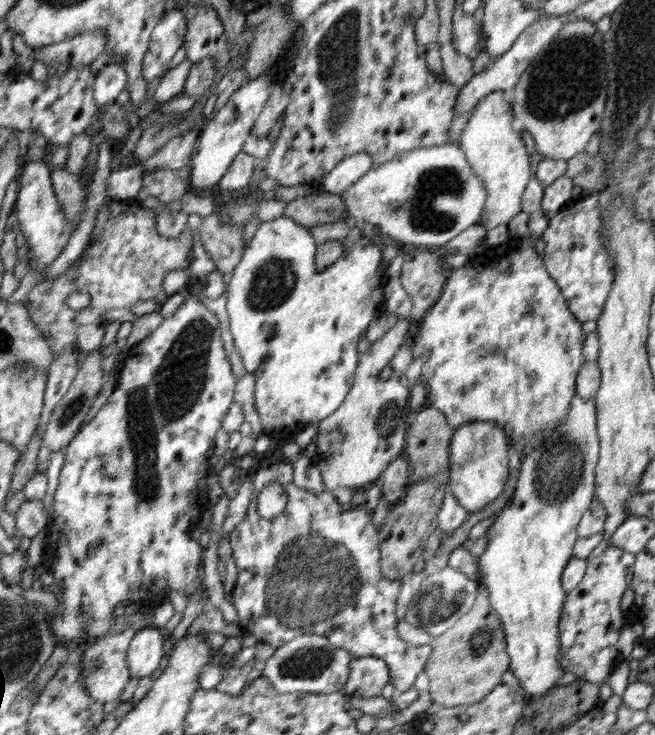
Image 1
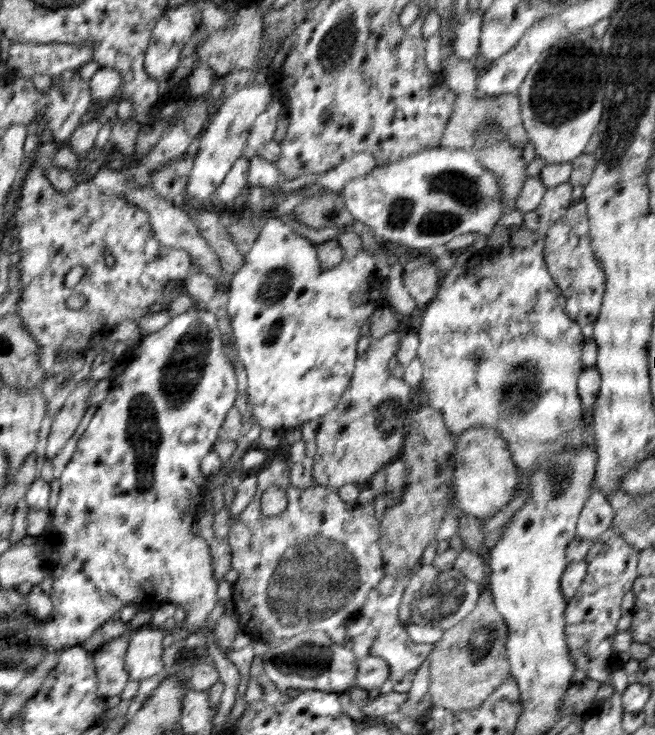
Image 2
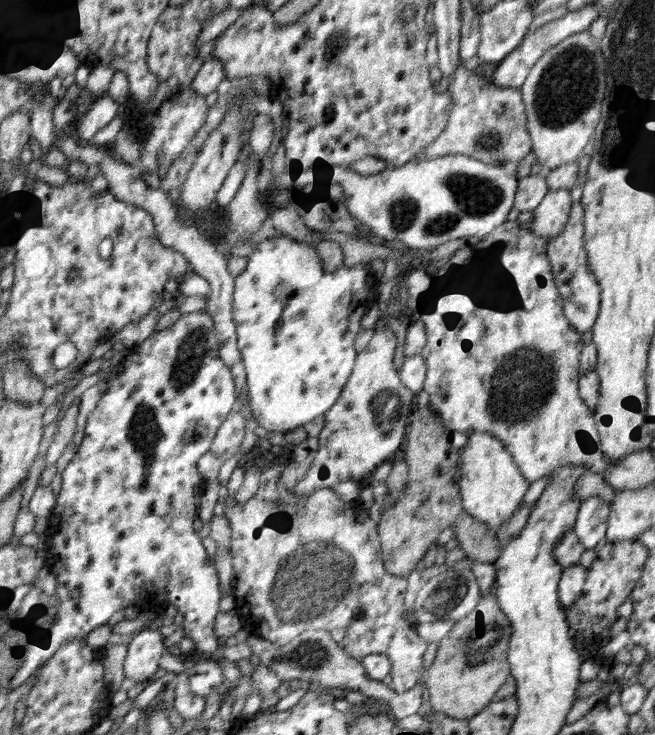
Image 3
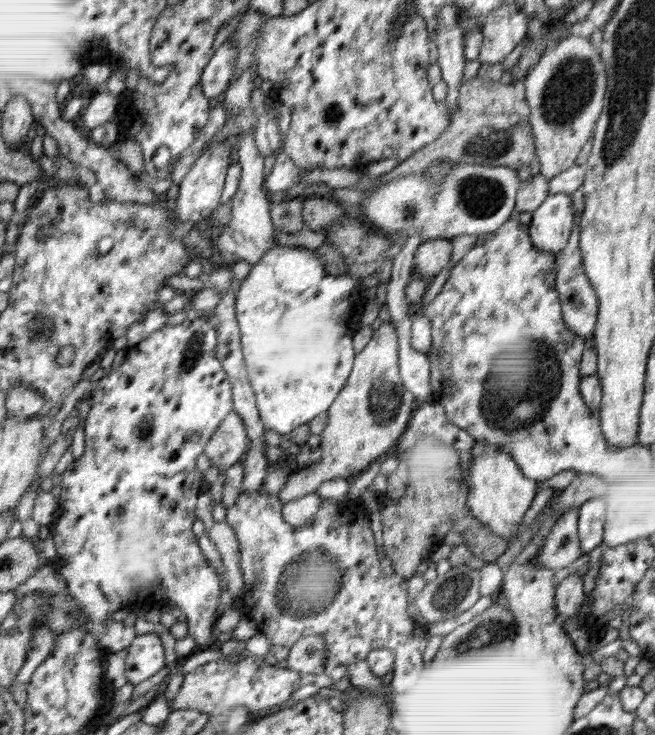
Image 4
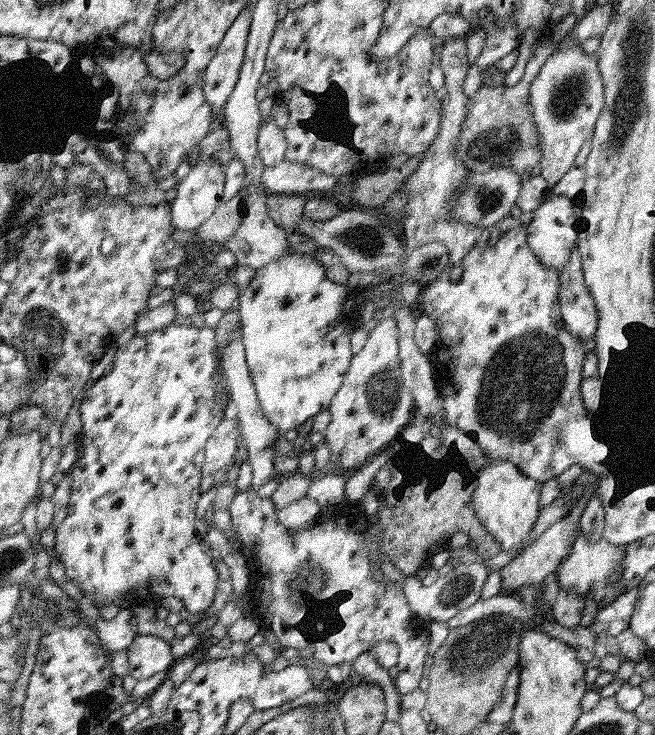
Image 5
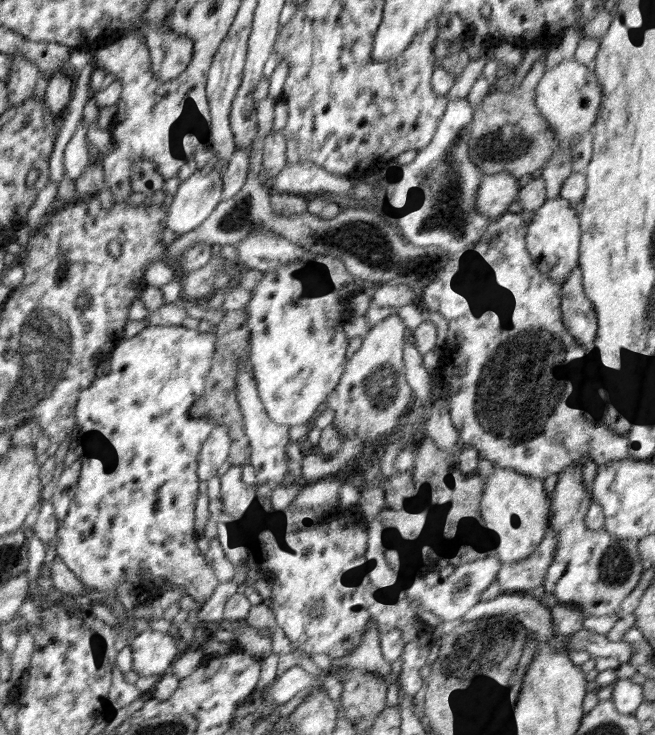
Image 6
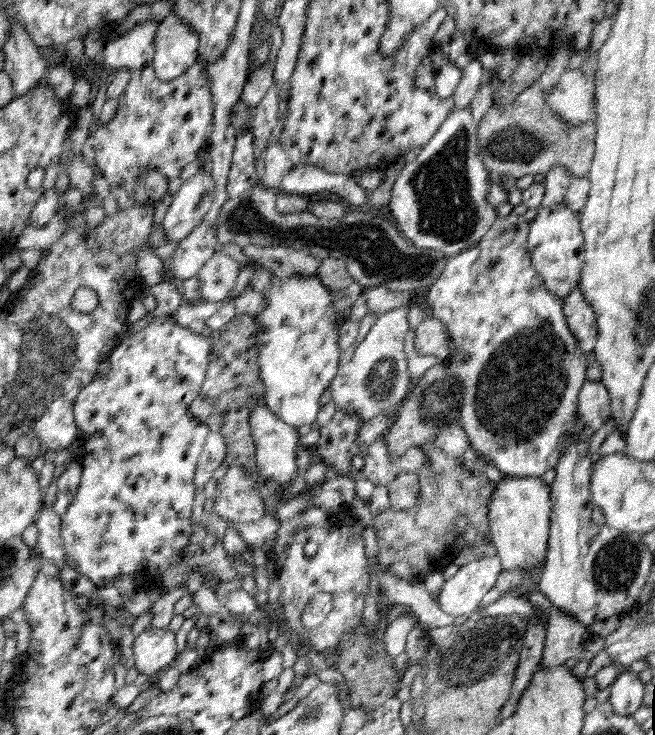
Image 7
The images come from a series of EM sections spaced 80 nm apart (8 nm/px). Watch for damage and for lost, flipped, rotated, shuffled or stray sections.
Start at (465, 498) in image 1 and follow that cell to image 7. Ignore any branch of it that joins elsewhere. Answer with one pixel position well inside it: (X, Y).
(521, 511)

